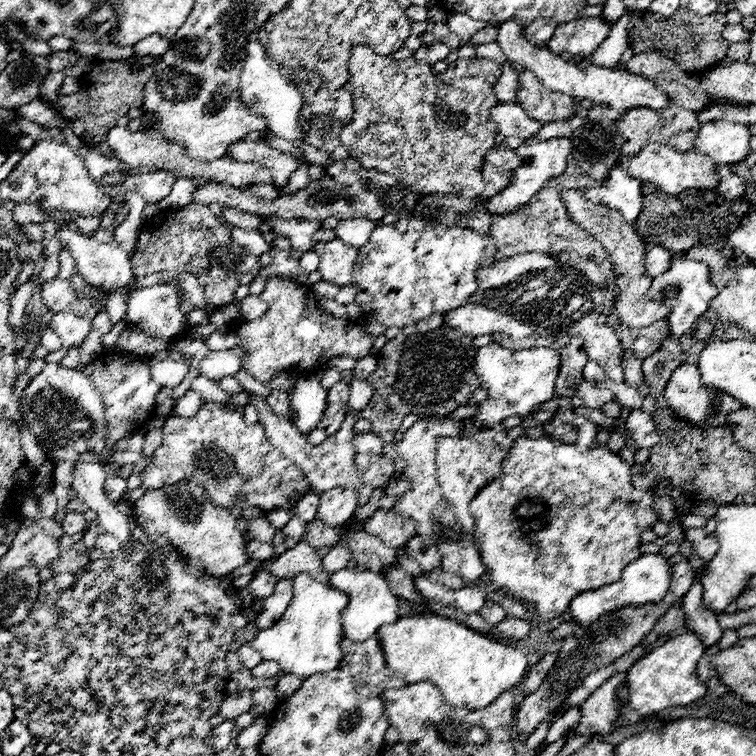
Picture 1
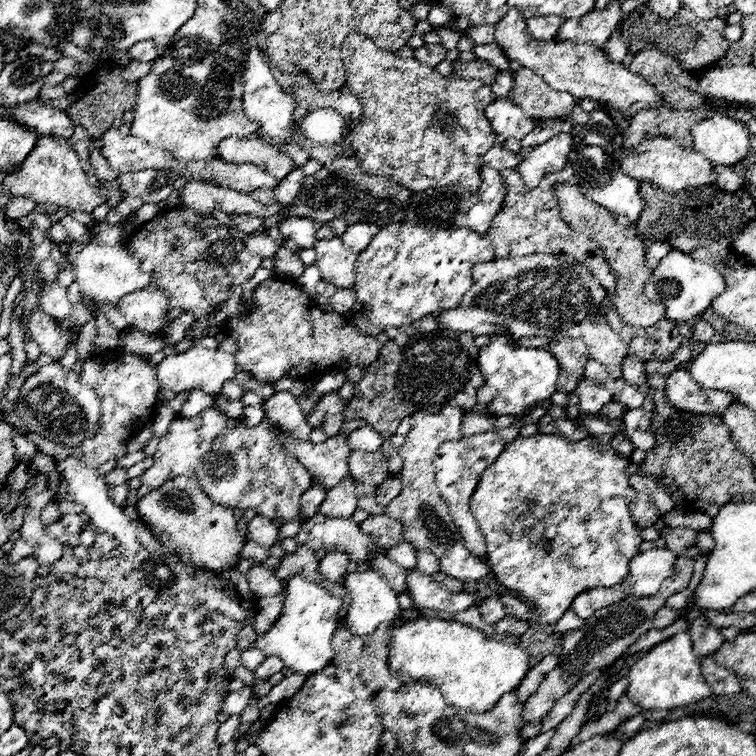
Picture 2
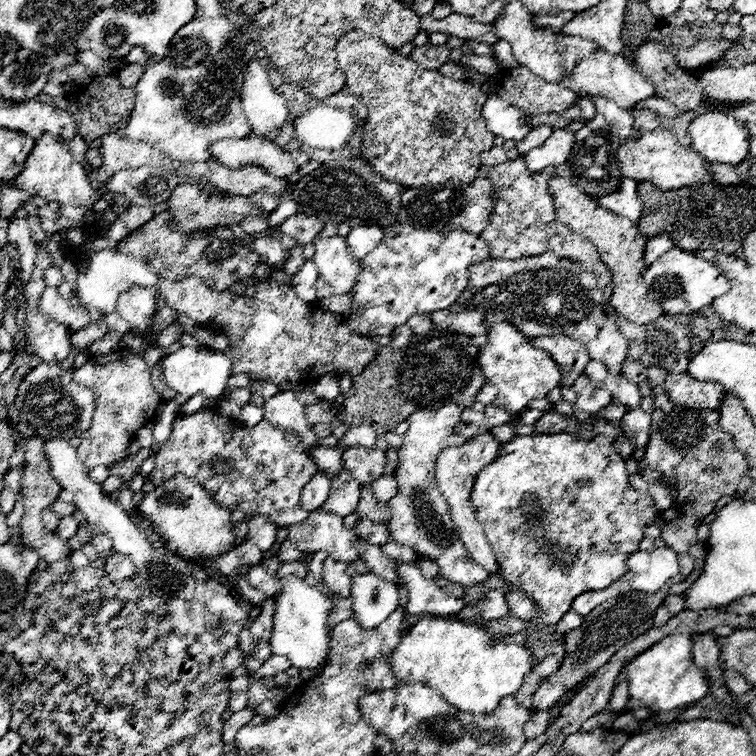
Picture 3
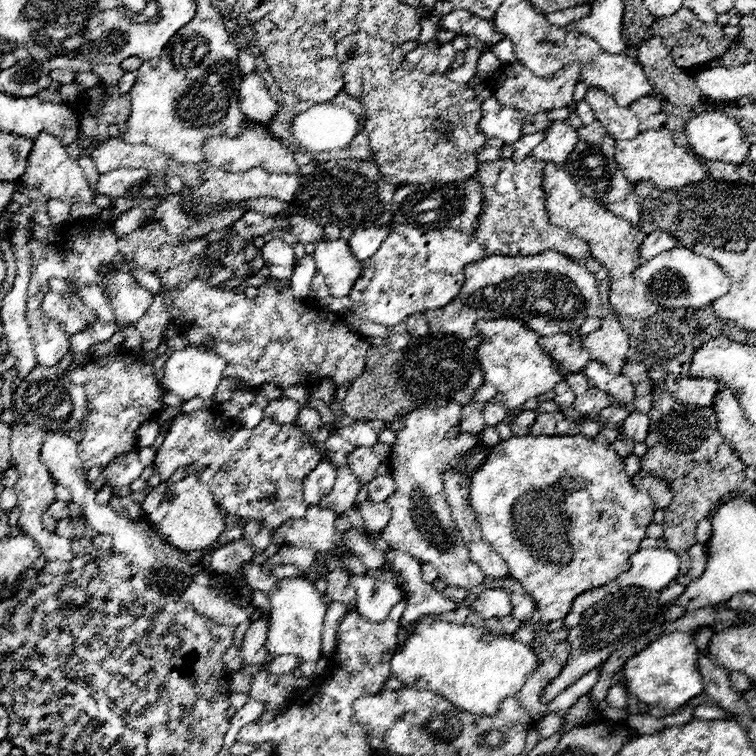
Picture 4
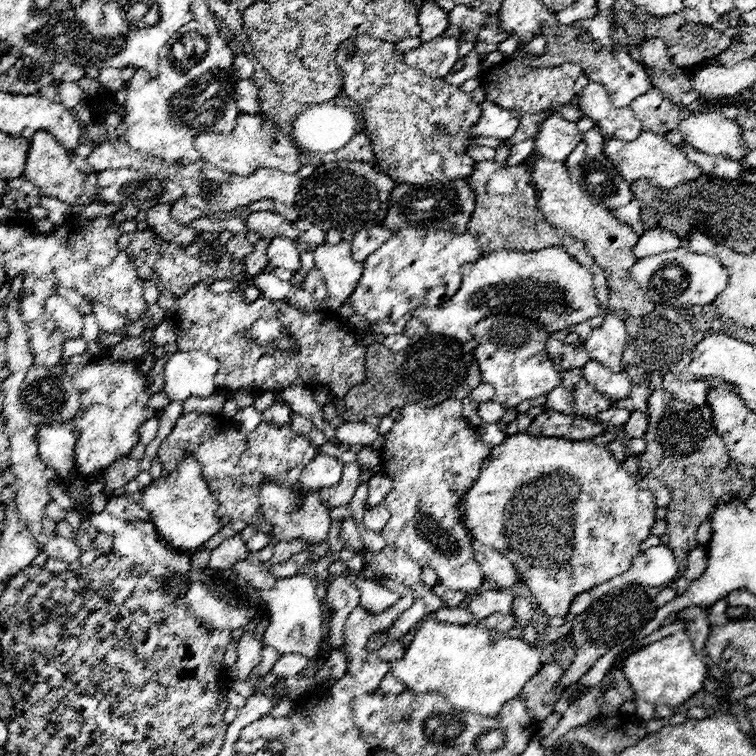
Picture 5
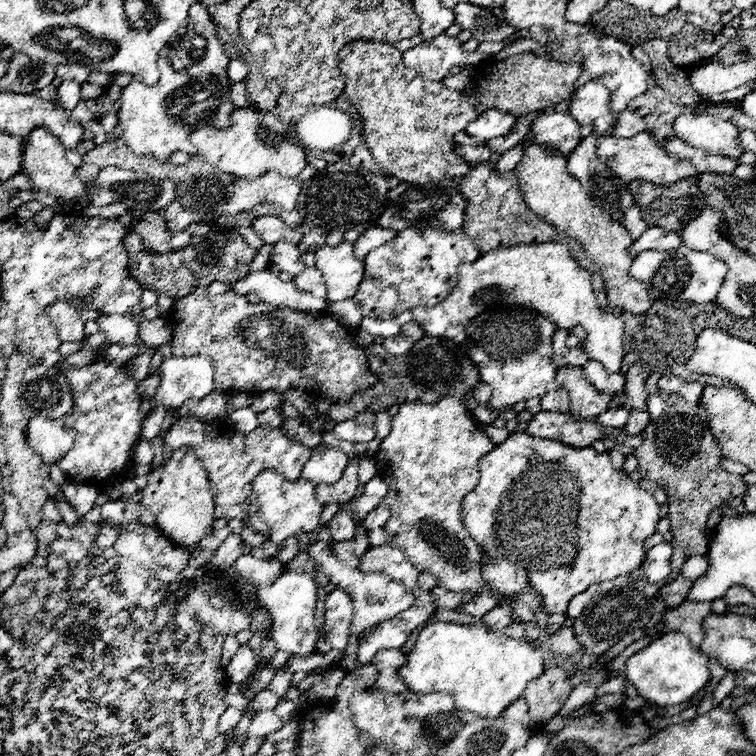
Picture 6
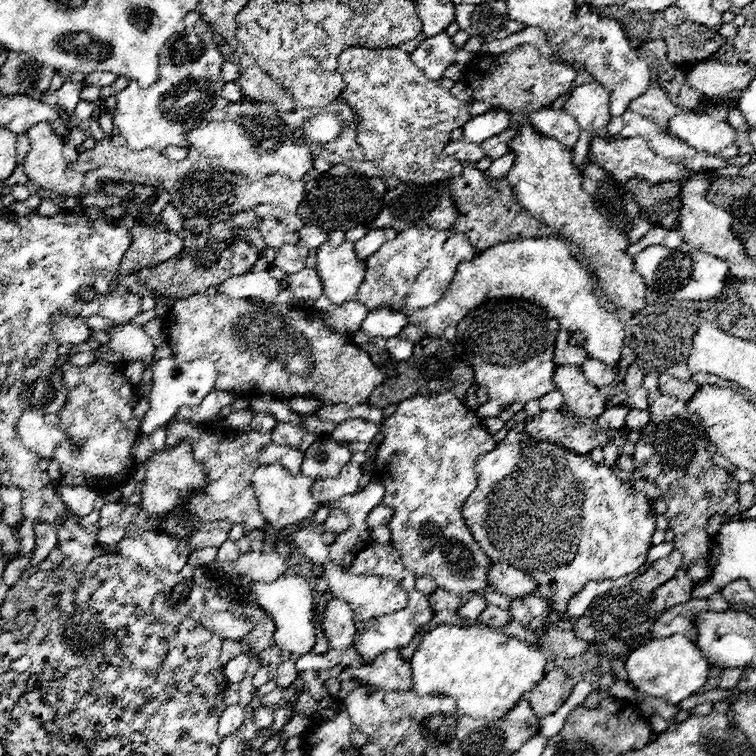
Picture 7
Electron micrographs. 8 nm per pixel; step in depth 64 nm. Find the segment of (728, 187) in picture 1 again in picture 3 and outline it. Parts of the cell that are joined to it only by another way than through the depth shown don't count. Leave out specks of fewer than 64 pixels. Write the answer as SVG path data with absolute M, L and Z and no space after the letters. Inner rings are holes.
M708 162L708 170L712 172L714 182L724 182L724 184L738 184L740 176L734 172L732 164L714 164Z

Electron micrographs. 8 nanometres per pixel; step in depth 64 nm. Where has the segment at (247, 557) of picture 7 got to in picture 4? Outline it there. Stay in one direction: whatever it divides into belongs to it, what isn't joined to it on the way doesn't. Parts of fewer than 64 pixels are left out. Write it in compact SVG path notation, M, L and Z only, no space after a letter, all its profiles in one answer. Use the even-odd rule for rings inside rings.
M242 564L242 574L246 578L246 582L254 588L254 590L274 590L276 586L276 578L272 578L272 574L266 574L262 570L262 566L254 566L254 564Z

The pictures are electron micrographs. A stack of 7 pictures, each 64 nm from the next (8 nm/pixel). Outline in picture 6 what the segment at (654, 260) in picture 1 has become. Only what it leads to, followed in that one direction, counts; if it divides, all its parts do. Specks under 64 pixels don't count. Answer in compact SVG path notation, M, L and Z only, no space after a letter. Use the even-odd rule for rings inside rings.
M648 228L630 248L632 256L644 252L644 250L674 250L680 248L682 240L676 232L666 232L662 228Z

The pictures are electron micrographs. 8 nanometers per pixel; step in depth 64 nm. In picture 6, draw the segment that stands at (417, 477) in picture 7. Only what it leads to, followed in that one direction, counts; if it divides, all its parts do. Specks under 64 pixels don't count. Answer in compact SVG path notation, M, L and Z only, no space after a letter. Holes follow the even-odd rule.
M446 396L434 404L404 402L396 416L392 416L390 434L382 440L380 450L374 456L378 476L388 482L390 490L384 498L384 506L390 508L392 516L384 526L390 546L406 552L408 560L420 570L430 572L438 578L438 586L452 592L478 592L484 586L482 578L482 548L470 538L460 518L460 506L468 492L476 488L478 460L488 454L494 444L484 434L480 422L466 410L460 398Z

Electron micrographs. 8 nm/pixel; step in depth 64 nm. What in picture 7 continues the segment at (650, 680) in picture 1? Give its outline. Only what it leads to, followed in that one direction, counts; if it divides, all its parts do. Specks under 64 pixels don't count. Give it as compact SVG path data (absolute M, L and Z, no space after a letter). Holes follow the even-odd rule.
M674 634L668 638L652 638L642 646L634 648L626 660L626 672L632 686L642 694L662 698L670 704L678 704L680 700L696 694L706 684L708 670L710 670L708 660L696 648L696 644L684 634Z

